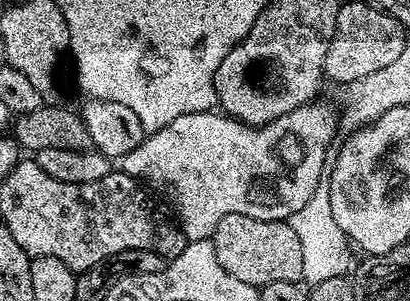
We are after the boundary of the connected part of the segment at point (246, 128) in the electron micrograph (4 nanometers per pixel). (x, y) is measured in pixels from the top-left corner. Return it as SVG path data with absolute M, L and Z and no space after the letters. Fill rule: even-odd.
M310 103L304 105L295 111L291 111L287 115L281 115L279 119L275 119L271 123L259 126L245 125L241 121L237 121L235 118L221 111L179 115L179 119L174 119L171 123L167 123L167 127L163 127L159 131L145 136L143 143L139 143L139 147L135 147L135 151L127 151L127 155L123 155L119 158L120 172L126 173L129 177L136 177L138 181L148 186L154 194L157 192L159 196L165 197L166 203L178 213L178 217L175 217L175 221L184 231L186 242L210 240L215 231L215 227L219 227L219 219L223 219L226 215L247 215L251 219L259 219L262 217L265 221L288 221L291 215L295 215L304 207L307 203L307 199L318 196L319 189L317 189L317 184L319 184L320 181L322 184L323 174L327 169L325 148L332 143L333 136L337 133L336 115L333 114L327 106L317 104L318 103Z

